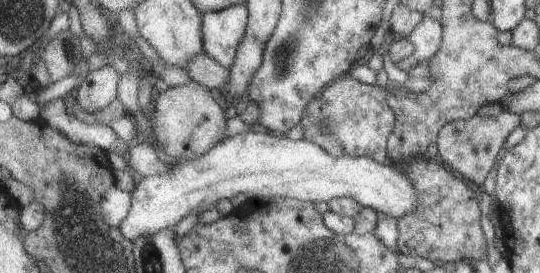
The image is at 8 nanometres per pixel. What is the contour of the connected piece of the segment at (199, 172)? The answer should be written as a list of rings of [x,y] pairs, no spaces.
[[[246,130],[244,133],[241,132],[235,136],[225,138],[223,142],[212,147],[206,154],[201,154],[192,160],[177,161],[177,165],[173,166],[169,171],[164,174],[152,175],[149,177],[144,177],[137,185],[134,186],[132,191],[132,206],[129,215],[118,225],[121,233],[128,239],[135,243],[139,238],[144,235],[154,235],[159,234],[160,231],[167,230],[169,228],[175,228],[176,225],[185,219],[188,215],[200,215],[203,211],[216,207],[217,203],[221,199],[232,200],[236,195],[243,194],[251,200],[259,200],[264,202],[271,201],[272,198],[276,199],[295,199],[297,201],[313,202],[317,203],[319,201],[328,202],[330,199],[343,196],[346,198],[351,198],[360,203],[363,208],[373,208],[379,213],[389,214],[398,220],[404,215],[411,214],[418,209],[418,204],[420,203],[420,193],[416,190],[413,185],[412,179],[404,173],[401,167],[391,163],[387,160],[378,160],[374,158],[368,158],[367,156],[343,156],[343,157],[333,157],[325,148],[320,145],[313,143],[312,141],[306,140],[305,138],[300,140],[292,140],[289,136],[285,134],[278,134],[277,137],[271,132],[259,133],[259,131]]]

